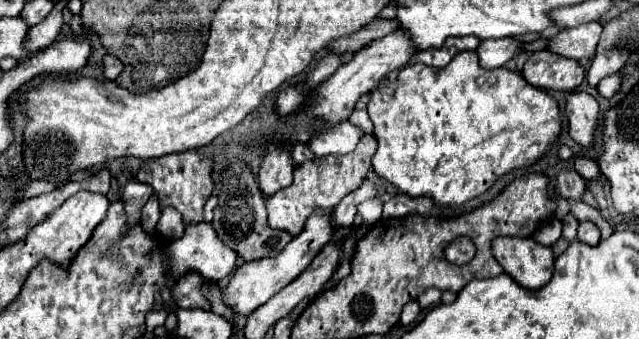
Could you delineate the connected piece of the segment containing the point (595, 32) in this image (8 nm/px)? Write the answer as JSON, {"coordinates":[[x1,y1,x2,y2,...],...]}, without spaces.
{"coordinates":[[589,22,577,28,569,28,569,30,561,30,559,34,555,34,553,38,547,40,547,48,563,58,573,58,573,60,581,60,581,58,589,58,595,54,595,44,599,42,603,28,599,22]]}

